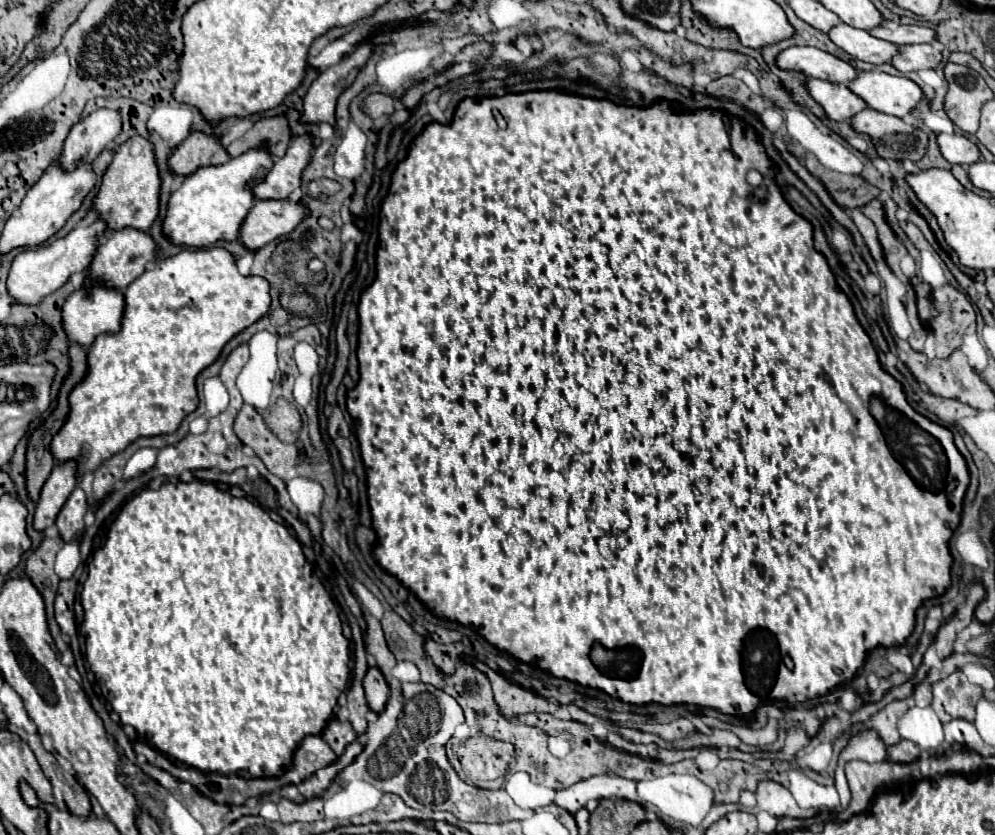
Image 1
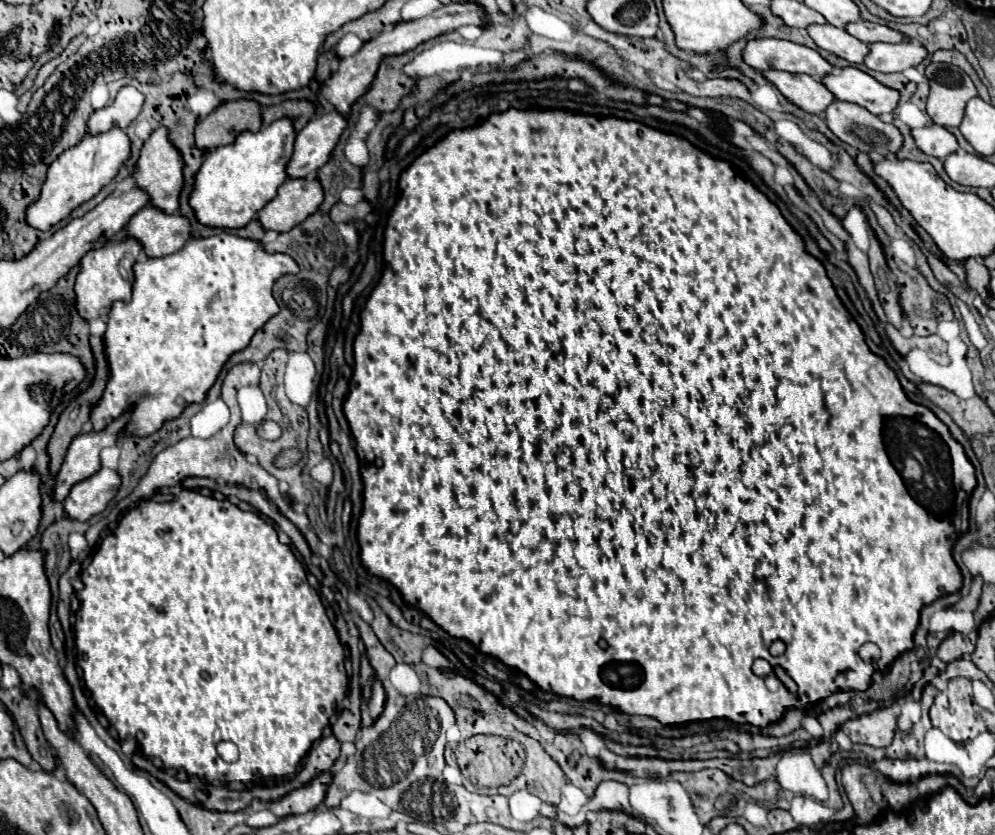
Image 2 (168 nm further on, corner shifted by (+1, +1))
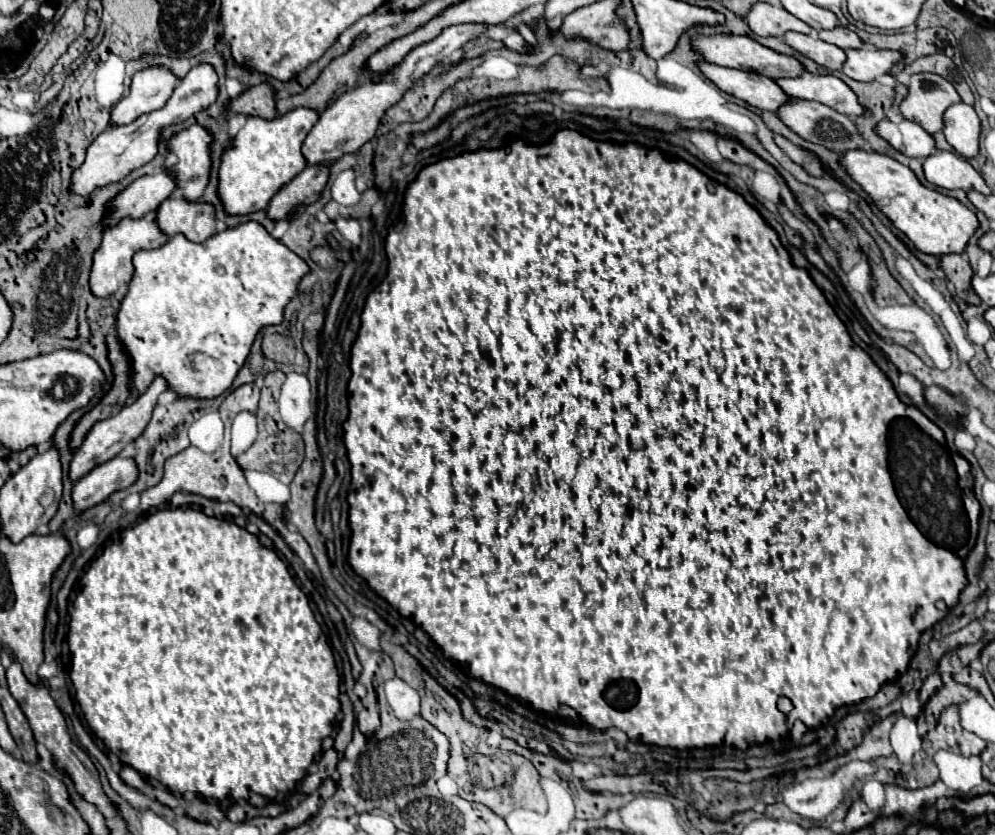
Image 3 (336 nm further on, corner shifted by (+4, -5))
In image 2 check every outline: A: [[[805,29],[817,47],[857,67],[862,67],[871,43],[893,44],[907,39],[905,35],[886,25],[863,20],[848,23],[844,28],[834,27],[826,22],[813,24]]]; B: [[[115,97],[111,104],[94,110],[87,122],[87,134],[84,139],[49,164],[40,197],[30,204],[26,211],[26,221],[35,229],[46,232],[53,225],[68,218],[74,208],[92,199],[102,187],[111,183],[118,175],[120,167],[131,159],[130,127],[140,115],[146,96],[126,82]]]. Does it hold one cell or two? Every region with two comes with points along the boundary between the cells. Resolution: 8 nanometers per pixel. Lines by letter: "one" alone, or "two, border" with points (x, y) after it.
A: two, border (842, 28), (855, 36), (868, 44)
B: two, border (129, 129), (113, 126), (102, 132), (87, 134)

